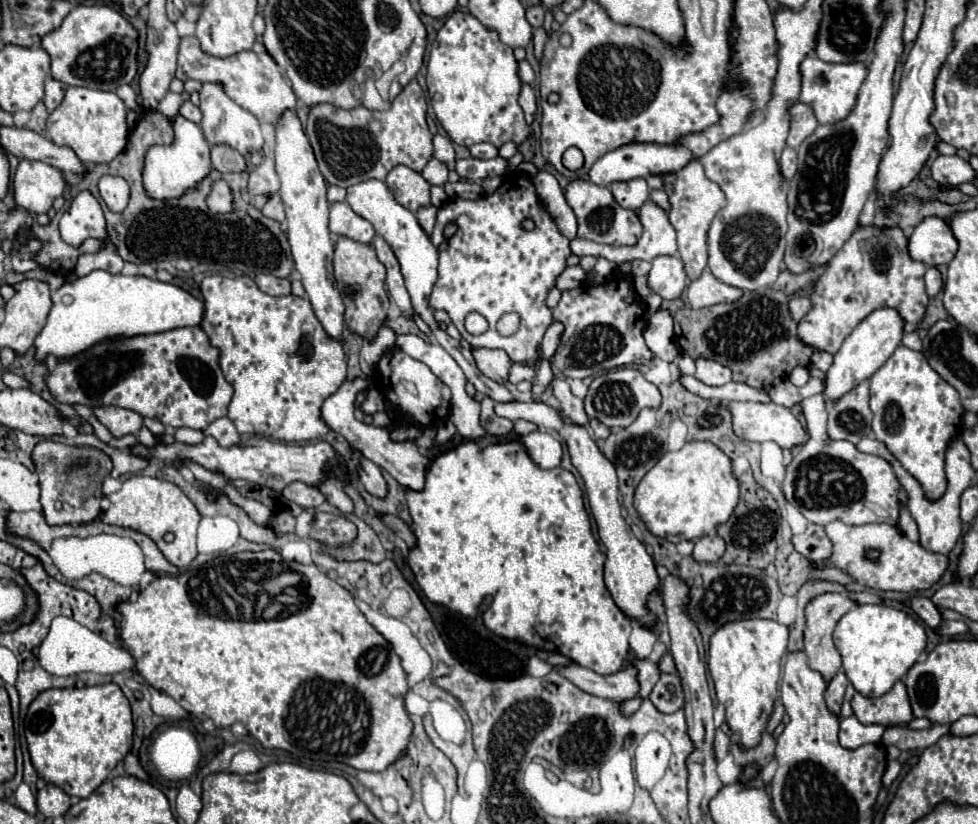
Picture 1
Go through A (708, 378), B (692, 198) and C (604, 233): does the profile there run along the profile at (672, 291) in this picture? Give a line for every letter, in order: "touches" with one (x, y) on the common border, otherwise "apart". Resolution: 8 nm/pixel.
A: apart
B: touches (683, 266)
C: apart

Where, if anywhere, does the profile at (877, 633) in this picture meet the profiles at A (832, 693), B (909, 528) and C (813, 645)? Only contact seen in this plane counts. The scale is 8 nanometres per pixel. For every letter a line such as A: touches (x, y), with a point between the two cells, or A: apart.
A: touches (846, 676)
B: apart
C: touches (832, 636)

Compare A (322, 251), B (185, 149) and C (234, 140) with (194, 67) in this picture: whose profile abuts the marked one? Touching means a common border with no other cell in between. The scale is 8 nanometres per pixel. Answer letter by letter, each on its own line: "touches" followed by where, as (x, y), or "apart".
A: touches (284, 113)
B: apart
C: touches (232, 99)

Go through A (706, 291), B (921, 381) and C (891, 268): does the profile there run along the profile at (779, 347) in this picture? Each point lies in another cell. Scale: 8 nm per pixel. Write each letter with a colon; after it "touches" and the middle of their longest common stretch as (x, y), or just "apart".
A: touches (715, 303)
B: apart
C: touches (801, 340)

